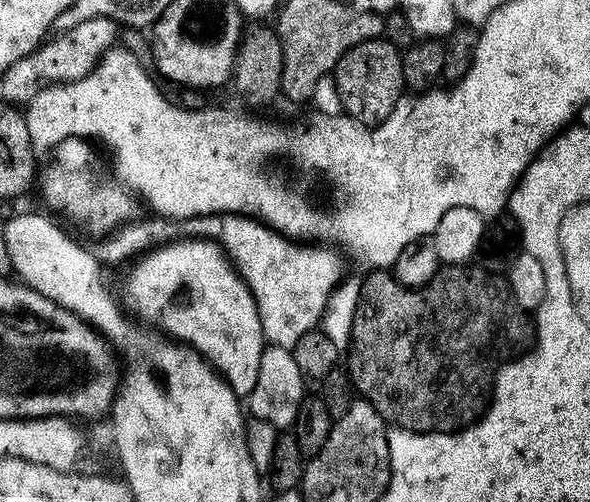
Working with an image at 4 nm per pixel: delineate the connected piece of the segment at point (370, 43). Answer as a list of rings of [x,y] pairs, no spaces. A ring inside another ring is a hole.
[[[386,38],[365,40],[352,46],[352,50],[348,50],[340,58],[332,75],[343,113],[351,116],[358,124],[383,124],[403,95],[402,52],[394,49]]]

